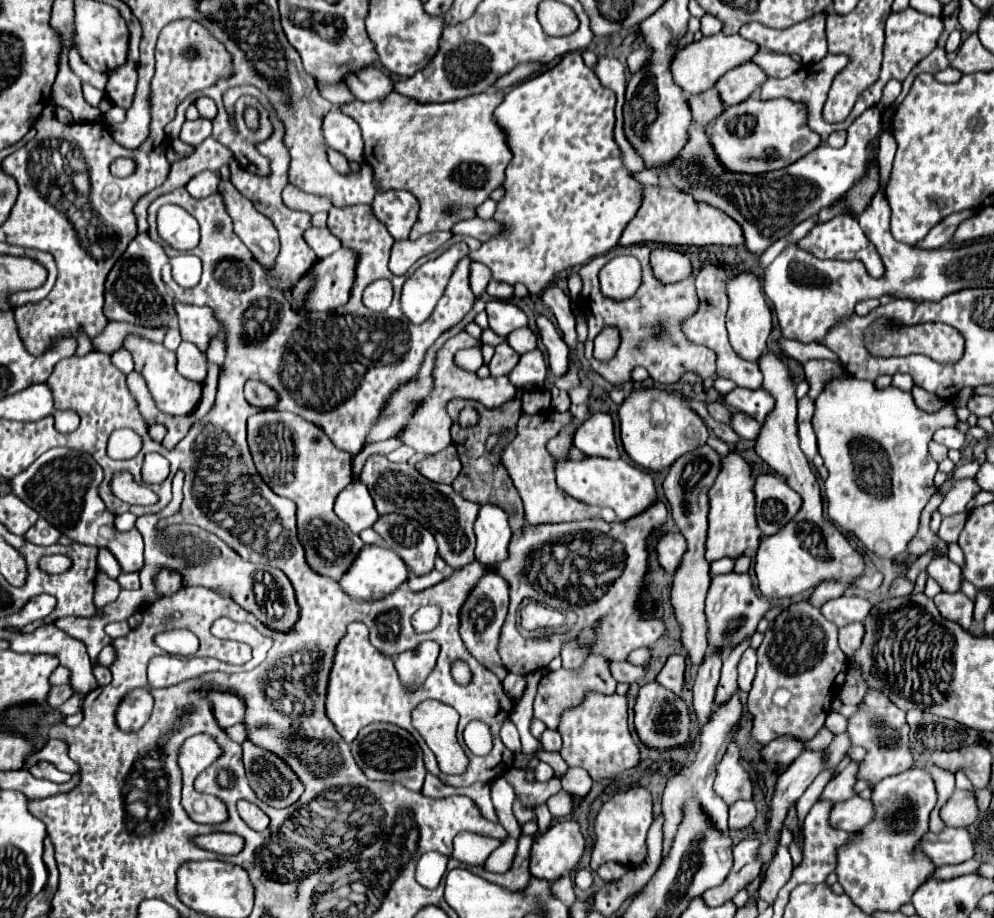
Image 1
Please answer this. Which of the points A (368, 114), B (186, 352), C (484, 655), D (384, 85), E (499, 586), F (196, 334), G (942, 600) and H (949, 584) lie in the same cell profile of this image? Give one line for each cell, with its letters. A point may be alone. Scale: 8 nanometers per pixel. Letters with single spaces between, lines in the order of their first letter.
A
B
C E
D
F
G
H

